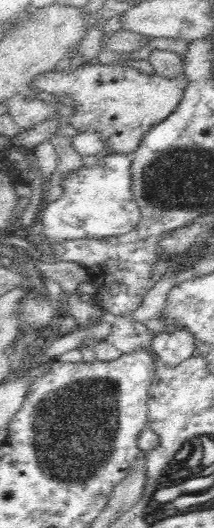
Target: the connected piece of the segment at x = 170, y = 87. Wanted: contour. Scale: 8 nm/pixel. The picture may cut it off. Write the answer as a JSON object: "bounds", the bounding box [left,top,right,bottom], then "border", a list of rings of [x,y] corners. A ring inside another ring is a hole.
{"bounds":[28,61,188,154],"border":[[[80,61],[63,70],[43,72],[28,85],[32,90],[55,93],[56,96],[71,94],[75,114],[67,116],[70,132],[96,132],[102,138],[107,153],[127,154],[139,147],[144,134],[152,126],[164,122],[177,109],[188,83],[185,74],[180,74],[178,78],[164,78],[157,73],[148,75],[128,66]]]}

